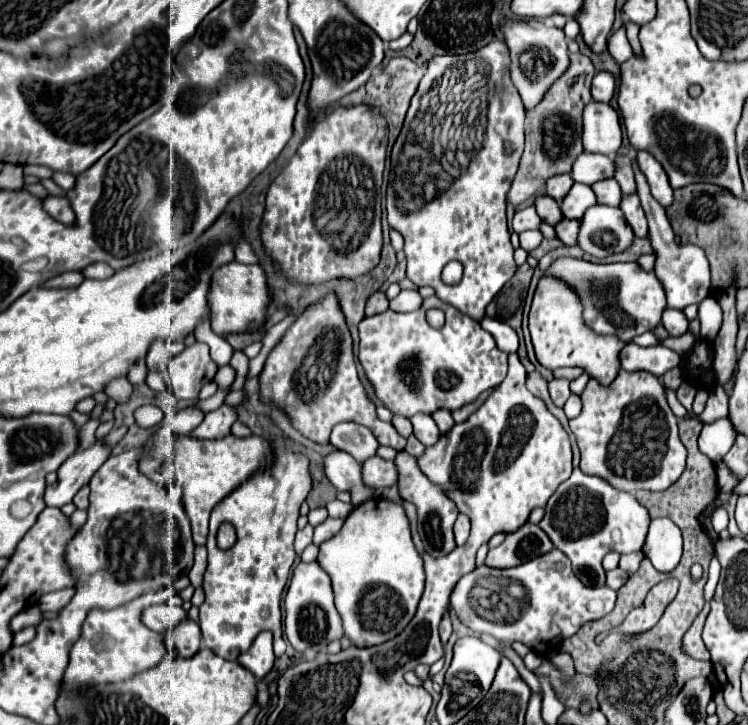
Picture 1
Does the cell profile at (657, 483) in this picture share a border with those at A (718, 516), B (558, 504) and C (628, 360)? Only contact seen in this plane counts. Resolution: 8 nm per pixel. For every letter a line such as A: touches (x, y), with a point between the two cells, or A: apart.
A: apart
B: touches (605, 480)
C: touches (642, 370)

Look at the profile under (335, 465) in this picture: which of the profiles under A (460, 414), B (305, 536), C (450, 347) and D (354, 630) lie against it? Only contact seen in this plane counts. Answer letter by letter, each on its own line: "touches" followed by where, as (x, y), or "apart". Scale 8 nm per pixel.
A: apart
B: apart
C: apart
D: touches (363, 502)

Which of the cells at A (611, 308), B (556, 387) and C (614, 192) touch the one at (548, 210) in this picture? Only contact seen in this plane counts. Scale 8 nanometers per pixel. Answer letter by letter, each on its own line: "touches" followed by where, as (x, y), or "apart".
A: apart
B: apart
C: apart

